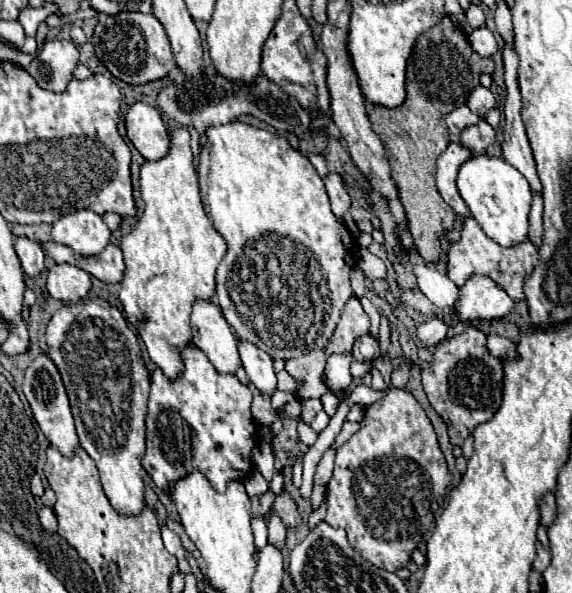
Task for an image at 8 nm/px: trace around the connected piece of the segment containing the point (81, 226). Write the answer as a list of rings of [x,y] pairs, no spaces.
[[[79,209],[53,223],[53,241],[81,255],[99,255],[109,245],[111,231],[103,217],[91,209]]]

